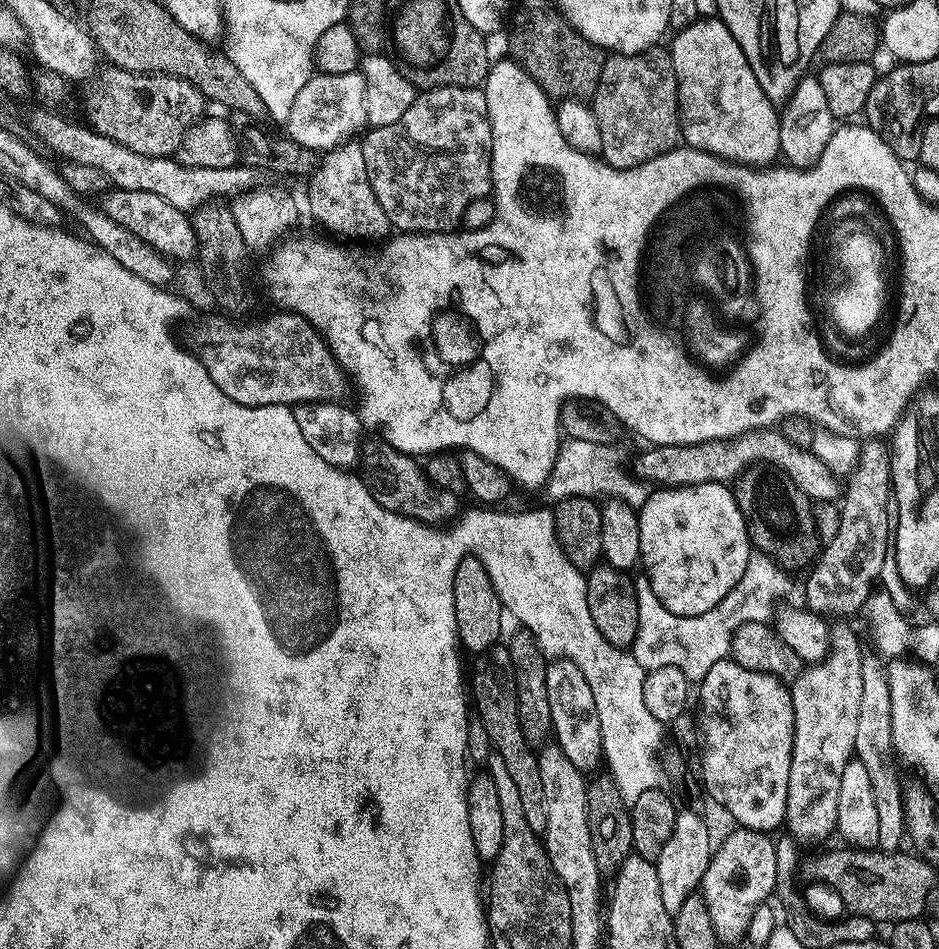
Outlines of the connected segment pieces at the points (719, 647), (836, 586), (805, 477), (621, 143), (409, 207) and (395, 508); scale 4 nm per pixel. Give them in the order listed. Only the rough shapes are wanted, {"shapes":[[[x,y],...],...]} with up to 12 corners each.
{"shapes":[[[637,576],[630,653],[648,672],[699,682],[743,624],[769,619],[768,584],[734,586],[714,610],[675,616]],[[868,442],[805,605],[862,610],[890,554],[891,453]],[[776,430],[729,442],[648,446],[635,475],[660,488],[722,484],[756,460],[809,500],[835,501],[835,477]],[[667,51],[605,59],[590,107],[607,163],[681,143]],[[480,86],[421,91],[361,150],[400,234],[492,192]],[[363,449],[368,491],[420,524],[461,515],[459,495],[436,487],[405,452]]]}

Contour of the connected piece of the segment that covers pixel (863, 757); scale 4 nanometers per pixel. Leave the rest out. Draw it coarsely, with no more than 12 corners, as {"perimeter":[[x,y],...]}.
{"perimeter":[[861,655],[855,759],[870,774],[878,845],[906,840],[885,661]]}

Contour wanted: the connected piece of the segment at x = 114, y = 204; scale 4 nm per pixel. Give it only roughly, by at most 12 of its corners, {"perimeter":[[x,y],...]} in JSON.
{"perimeter":[[145,191],[104,211],[165,259],[197,255],[191,217]]}

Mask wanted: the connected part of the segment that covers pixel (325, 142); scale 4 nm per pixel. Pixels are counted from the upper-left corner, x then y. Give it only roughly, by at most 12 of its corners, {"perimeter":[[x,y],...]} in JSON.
{"perimeter":[[314,74],[286,135],[327,152],[367,124],[366,82]]}

